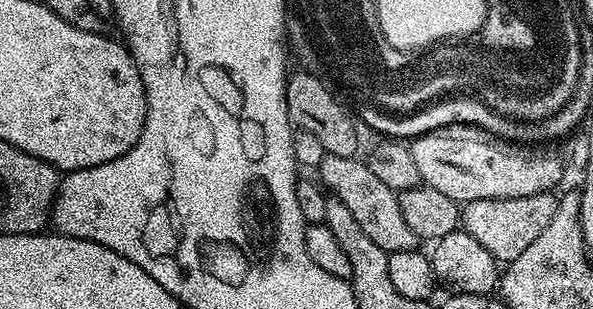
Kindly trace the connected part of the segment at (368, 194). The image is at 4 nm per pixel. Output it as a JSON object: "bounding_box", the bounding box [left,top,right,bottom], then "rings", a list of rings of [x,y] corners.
{"bounding_box":[319,154,419,253],"rings":[[[325,154],[319,170],[319,181],[332,196],[339,199],[355,215],[359,227],[385,253],[398,253],[418,248],[419,238],[407,223],[403,223],[403,214],[399,211],[398,190],[387,187],[371,171],[371,167],[364,160],[357,157],[344,157],[343,155]]]}

